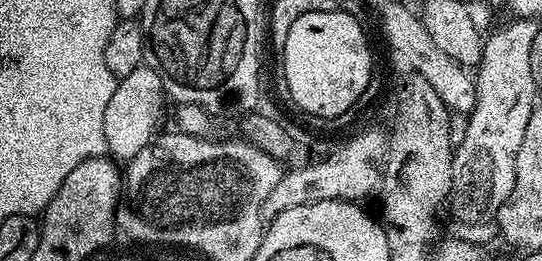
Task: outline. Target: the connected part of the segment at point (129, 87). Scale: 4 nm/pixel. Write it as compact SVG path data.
M149 66L138 67L127 74L125 78L118 80L113 97L106 105L104 116L105 141L108 152L114 158L129 161L151 143L158 134L158 129L165 113L165 101L167 94L163 82L153 68Z

